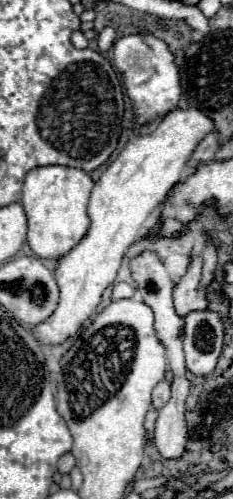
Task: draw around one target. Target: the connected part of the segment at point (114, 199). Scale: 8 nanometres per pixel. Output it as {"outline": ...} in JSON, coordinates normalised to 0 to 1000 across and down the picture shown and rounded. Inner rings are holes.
{"outline":[[[742,218],[622,271],[571,275],[511,315],[442,343],[382,399],[391,455],[373,471],[279,515],[253,519],[236,559],[262,583],[236,627],[150,651],[142,671],[193,687],[270,687],[322,671],[365,639],[416,619],[442,583],[494,563],[532,511],[670,447],[734,375],[777,363],[777,343],[845,287],[914,259],[914,242],[854,218]]]}

